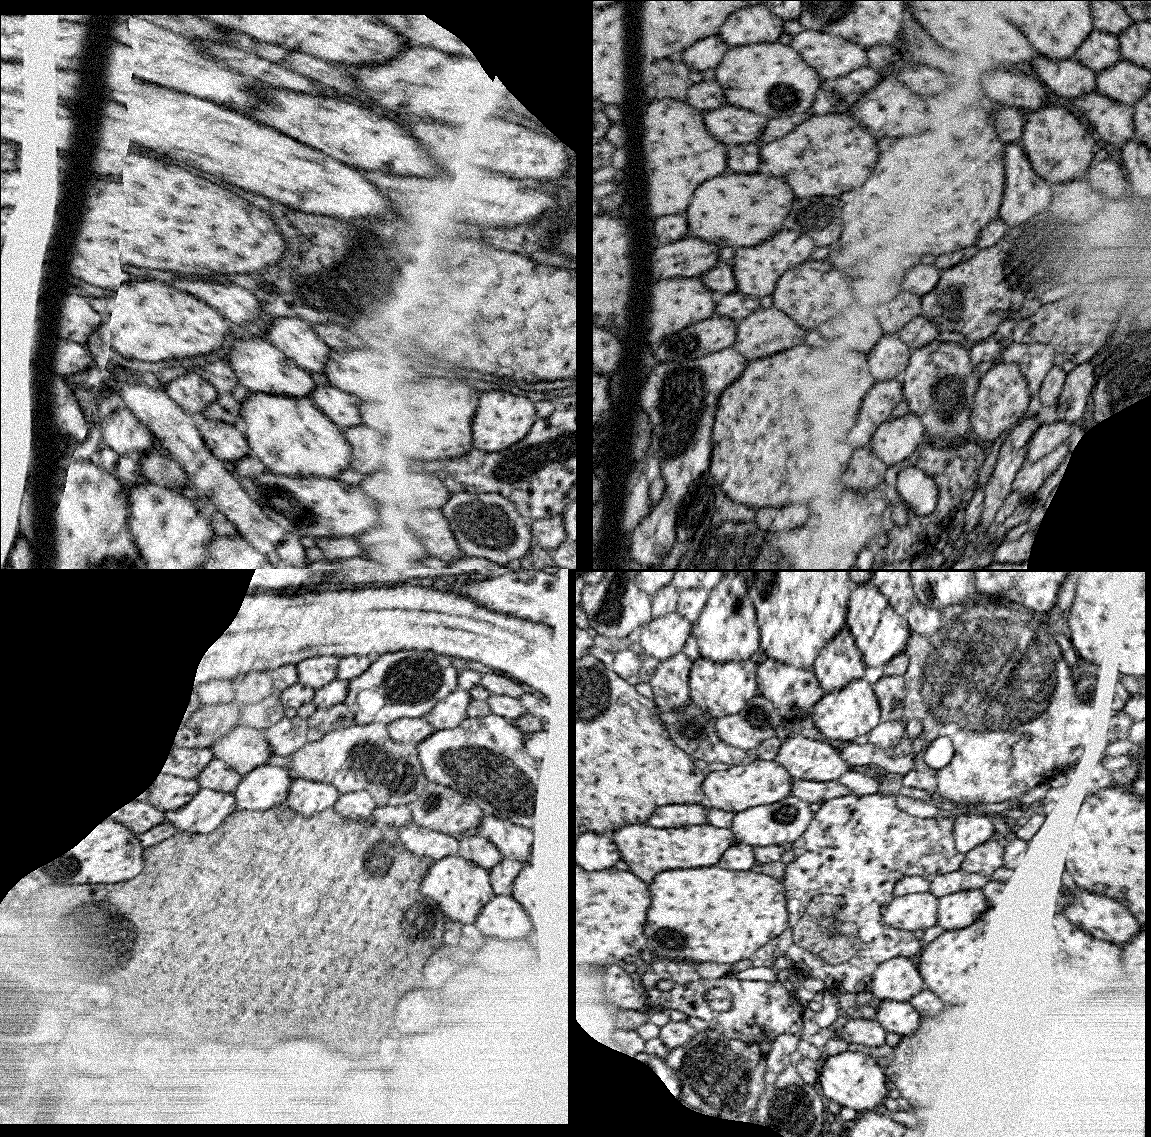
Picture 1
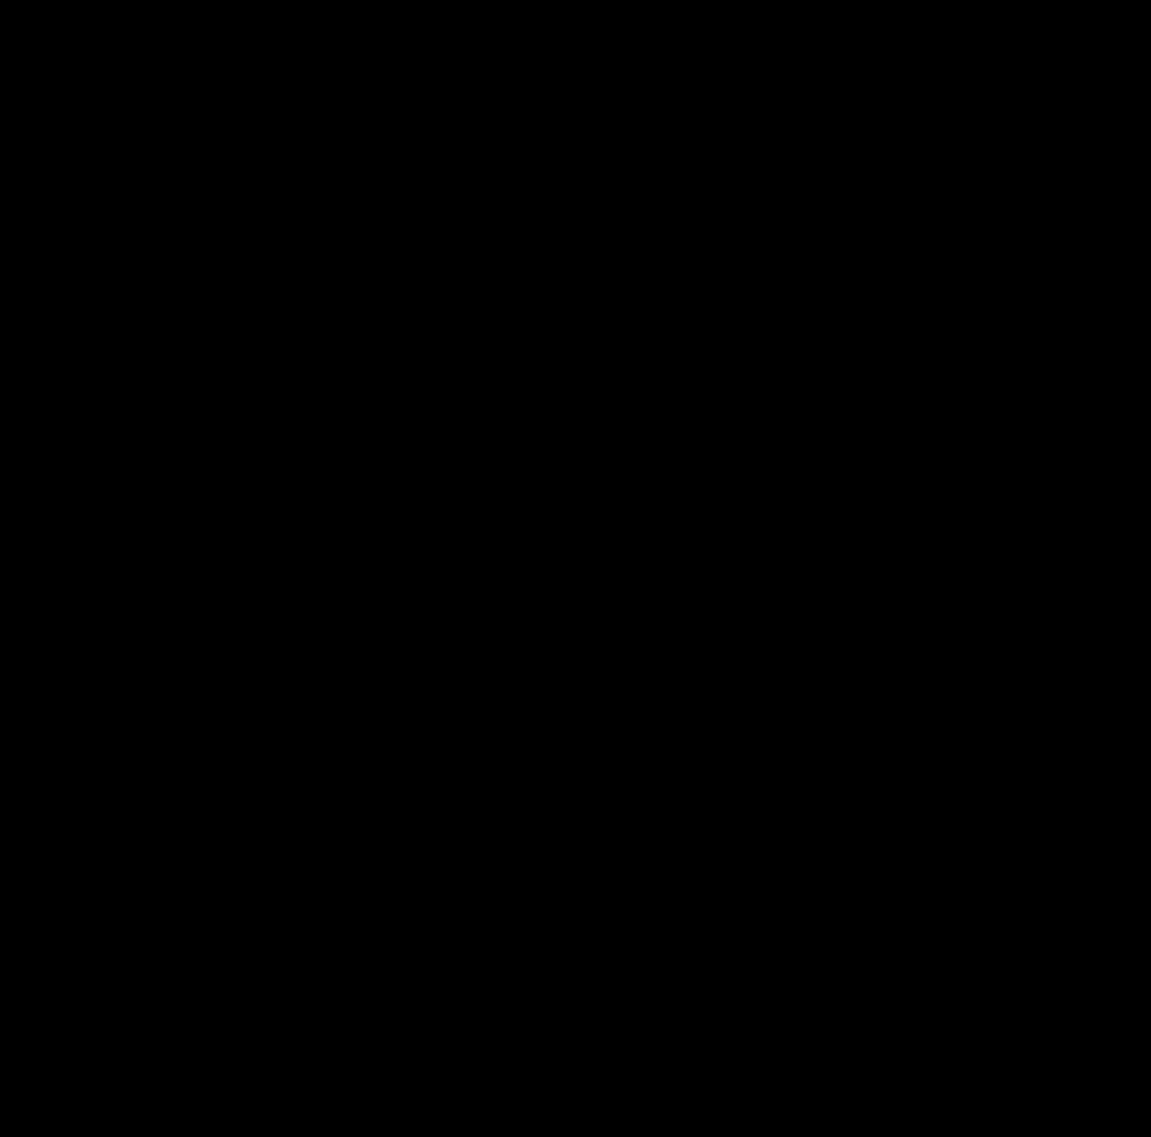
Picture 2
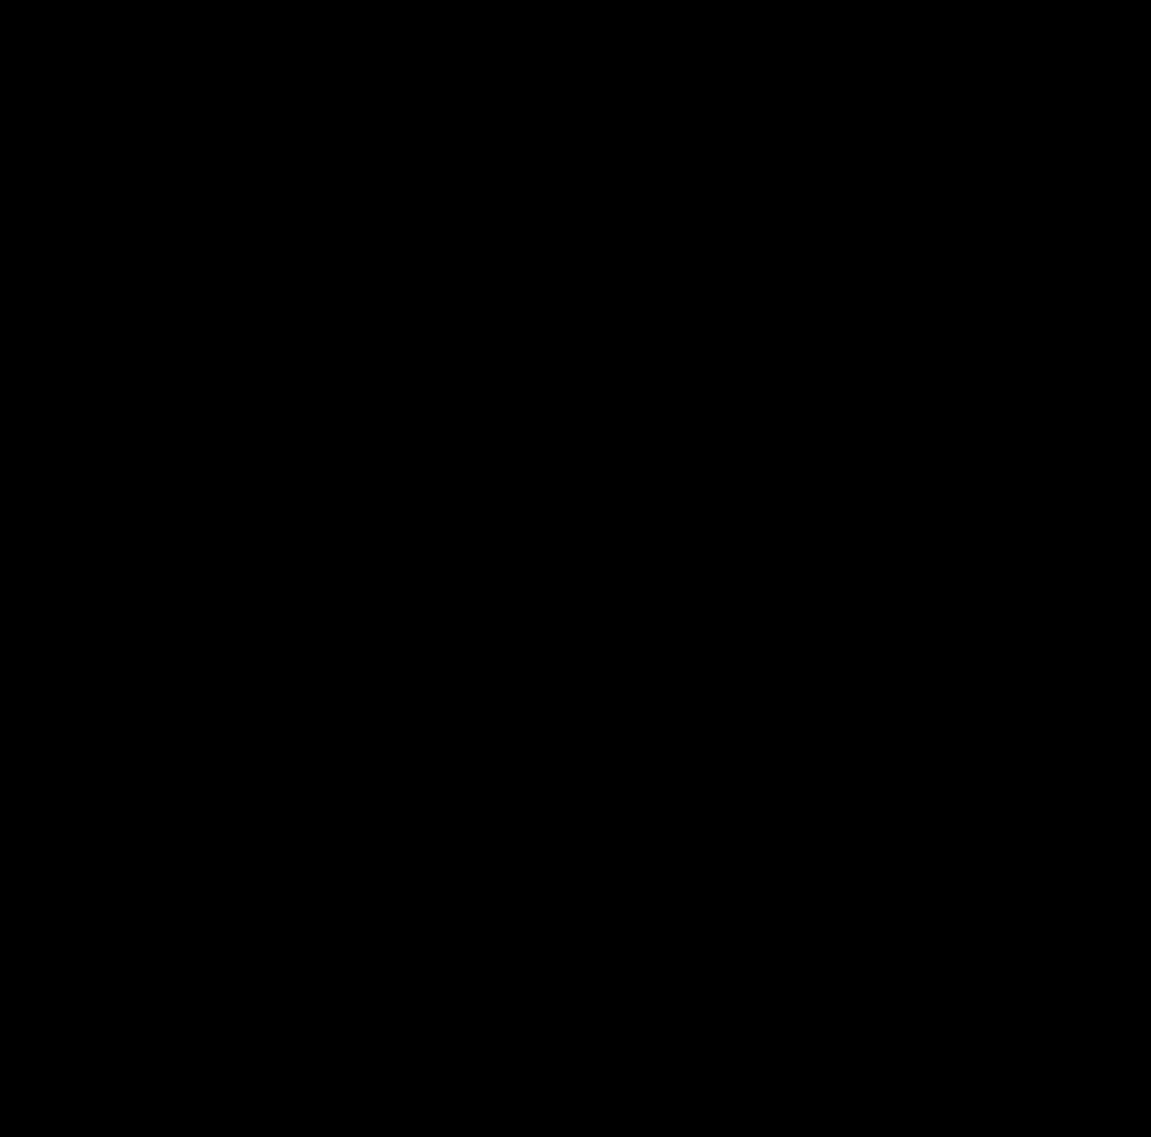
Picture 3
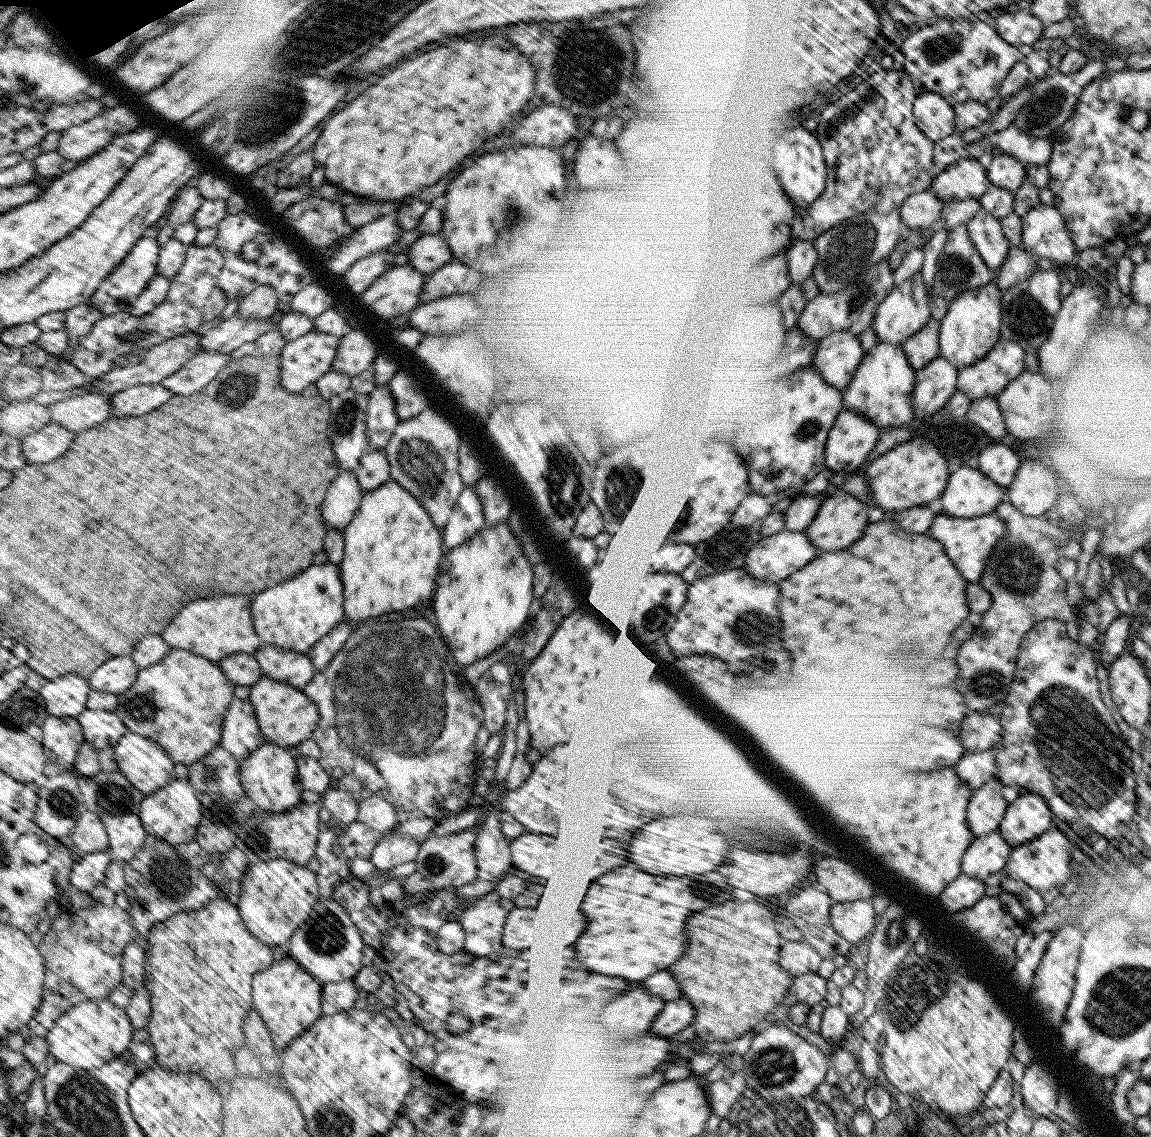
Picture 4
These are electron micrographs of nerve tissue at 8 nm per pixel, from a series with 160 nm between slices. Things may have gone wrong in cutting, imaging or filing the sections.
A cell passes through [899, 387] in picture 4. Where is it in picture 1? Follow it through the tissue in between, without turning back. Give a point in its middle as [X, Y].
[1054, 14]

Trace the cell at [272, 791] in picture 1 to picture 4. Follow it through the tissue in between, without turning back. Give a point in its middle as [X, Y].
[78, 414]

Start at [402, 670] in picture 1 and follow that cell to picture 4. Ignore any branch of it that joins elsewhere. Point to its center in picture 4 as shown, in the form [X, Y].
[117, 296]

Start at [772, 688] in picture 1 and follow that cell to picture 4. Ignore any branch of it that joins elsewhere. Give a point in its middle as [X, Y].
[221, 776]

